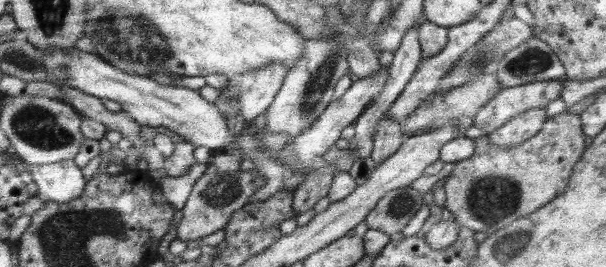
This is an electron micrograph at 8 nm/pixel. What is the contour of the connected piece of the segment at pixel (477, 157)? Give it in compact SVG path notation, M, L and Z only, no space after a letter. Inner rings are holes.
M565 111L546 120L544 127L536 136L512 148L499 148L487 135L474 138L475 148L472 157L456 162L452 172L444 179L446 200L443 207L446 215L454 218L460 226L492 235L494 231L508 228L510 222L530 215L532 211L550 203L556 195L560 195L568 187L572 167L578 164L580 155L585 153L586 137L582 133L582 126L583 122L578 114Z

